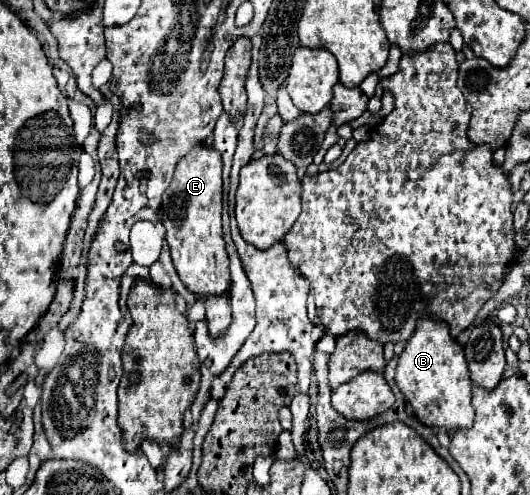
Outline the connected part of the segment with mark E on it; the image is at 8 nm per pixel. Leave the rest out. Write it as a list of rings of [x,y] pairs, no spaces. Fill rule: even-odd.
[[[196,145],[180,163],[176,165],[174,179],[162,195],[162,223],[166,227],[166,241],[170,245],[174,267],[186,285],[186,289],[198,297],[226,295],[230,291],[230,269],[228,253],[222,231],[222,159],[220,153],[206,145]]]

